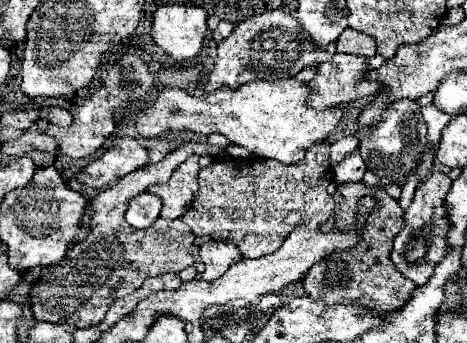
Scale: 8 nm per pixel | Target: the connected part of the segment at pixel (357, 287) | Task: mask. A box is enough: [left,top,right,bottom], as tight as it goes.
[302,181,416,309]

